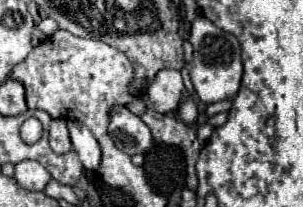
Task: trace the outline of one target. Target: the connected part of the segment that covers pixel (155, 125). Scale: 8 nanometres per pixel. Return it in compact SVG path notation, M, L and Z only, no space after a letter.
M147 110L143 116L145 124L149 126L151 134L155 136L155 142L157 142L157 136L161 136L161 142L167 144L167 146L179 146L183 152L185 152L185 158L187 158L187 184L191 190L195 190L195 162L199 158L199 150L201 150L201 144L195 136L195 132L185 126L181 120L177 120L175 116L169 116L169 114L159 114L155 110Z

